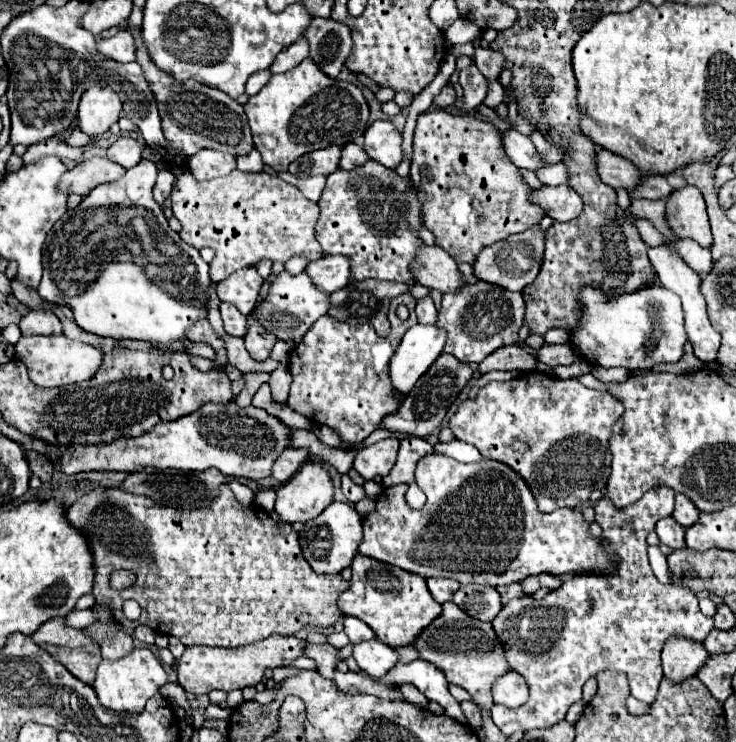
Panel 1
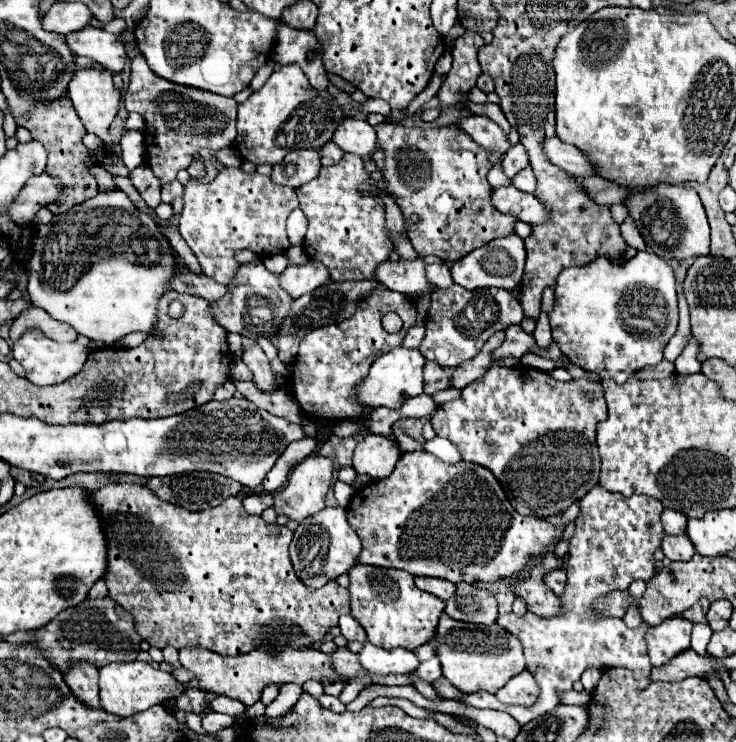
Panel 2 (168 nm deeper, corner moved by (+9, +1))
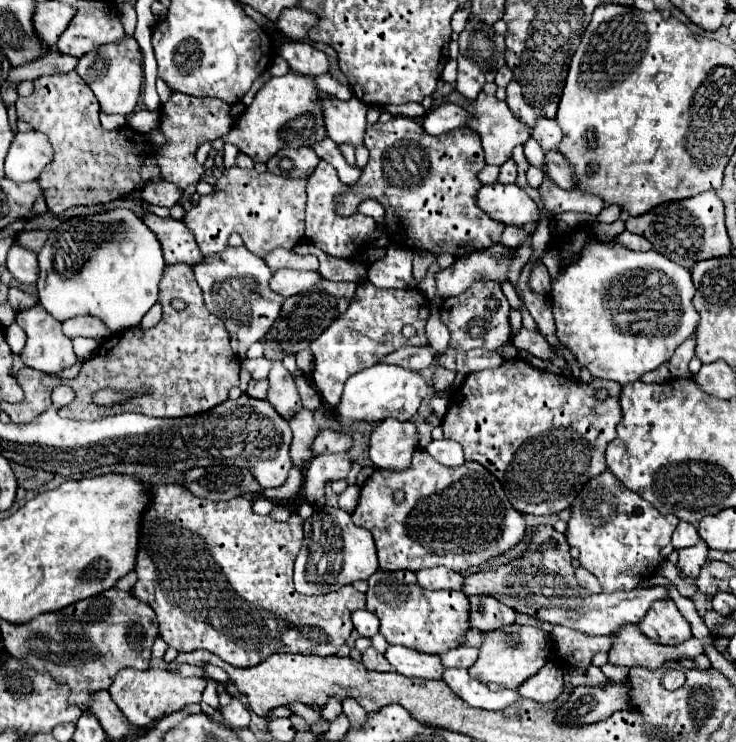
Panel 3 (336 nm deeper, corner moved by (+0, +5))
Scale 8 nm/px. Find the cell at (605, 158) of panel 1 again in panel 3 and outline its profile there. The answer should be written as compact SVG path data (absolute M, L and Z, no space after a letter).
M539 120L531 132L531 136L541 144L545 152L559 150L559 144L563 140L563 132L555 120Z

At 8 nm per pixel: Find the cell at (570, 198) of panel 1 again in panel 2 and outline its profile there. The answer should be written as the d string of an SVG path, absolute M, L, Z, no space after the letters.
M500 186L492 190L492 206L502 214L512 214L514 218L528 222L528 224L540 224L548 220L548 208L536 200L534 194L520 192L514 186Z

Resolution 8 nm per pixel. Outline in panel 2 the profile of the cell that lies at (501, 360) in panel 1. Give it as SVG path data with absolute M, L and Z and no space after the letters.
M496 332L496 334L484 344L484 348L482 348L482 352L480 352L478 356L474 356L472 360L466 360L466 362L462 362L460 366L456 366L456 370L454 370L454 374L452 374L452 386L458 388L458 390L462 390L462 388L468 386L470 382L478 380L478 378L488 370L488 366L492 364L492 358L490 358L492 350L498 348L502 342L504 342L504 332Z

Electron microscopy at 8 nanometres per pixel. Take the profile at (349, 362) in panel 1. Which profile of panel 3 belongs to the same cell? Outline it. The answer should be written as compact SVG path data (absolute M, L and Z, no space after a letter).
M361 282L347 312L339 320L335 320L317 340L311 342L311 352L315 358L315 368L311 376L323 402L329 408L337 408L345 380L349 376L369 366L375 366L387 354L405 346L409 342L409 338L401 334L401 328L405 324L411 324L417 330L417 334L413 336L413 344L427 344L425 338L427 318L429 318L429 302L417 288L385 290L369 282Z

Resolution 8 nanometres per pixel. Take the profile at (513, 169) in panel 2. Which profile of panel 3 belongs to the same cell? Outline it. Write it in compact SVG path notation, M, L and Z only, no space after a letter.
M507 160L503 166L501 166L501 174L499 174L499 182L503 184L511 184L517 180L517 164L513 160Z

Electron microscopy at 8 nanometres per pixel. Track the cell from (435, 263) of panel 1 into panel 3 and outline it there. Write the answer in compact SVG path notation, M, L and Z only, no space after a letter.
M389 246L385 258L377 260L369 268L369 282L373 282L379 288L415 288L415 276L413 276L413 256L409 248L399 248L399 246Z

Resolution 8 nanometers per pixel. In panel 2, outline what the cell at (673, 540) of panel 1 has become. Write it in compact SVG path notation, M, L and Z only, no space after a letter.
M666 534L662 540L662 552L672 562L688 562L696 554L696 548L686 534L684 536L668 536Z

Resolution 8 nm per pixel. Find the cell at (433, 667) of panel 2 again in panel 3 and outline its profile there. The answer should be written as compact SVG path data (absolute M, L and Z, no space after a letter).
M453 648L441 654L443 668L469 668L477 658L477 648Z

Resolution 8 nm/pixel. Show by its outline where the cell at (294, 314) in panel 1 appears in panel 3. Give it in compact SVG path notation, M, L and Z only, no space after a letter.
M229 246L225 248L225 252L205 258L201 264L197 264L197 268L193 268L193 272L203 290L205 306L209 308L209 312L213 312L217 318L225 322L225 328L231 336L231 348L233 352L237 352L237 356L243 358L247 348L253 342L263 340L265 332L269 332L285 300L281 298L281 294L269 288L269 280L273 276L271 268L265 264L261 256L255 256L245 246Z

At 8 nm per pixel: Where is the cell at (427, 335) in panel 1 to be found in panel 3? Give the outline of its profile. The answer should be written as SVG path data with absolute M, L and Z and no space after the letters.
M375 364L371 368L365 368L357 374L353 374L345 382L345 390L341 396L341 404L337 406L335 414L339 422L353 424L359 420L385 420L385 418L397 418L397 420L411 420L417 414L419 404L423 398L439 394L433 384L427 382L427 378L421 372L413 372L409 368L401 368L397 364Z

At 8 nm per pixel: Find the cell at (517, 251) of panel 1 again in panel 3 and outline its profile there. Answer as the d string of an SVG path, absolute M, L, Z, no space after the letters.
M493 244L483 252L471 252L459 258L451 268L437 272L439 298L463 294L471 284L481 280L493 280L497 284L507 282L513 258L517 258L517 248L505 244Z

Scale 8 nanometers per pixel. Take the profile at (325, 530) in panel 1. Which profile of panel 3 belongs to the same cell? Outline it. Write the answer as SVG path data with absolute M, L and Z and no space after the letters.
M315 508L313 516L305 520L305 538L295 560L295 588L301 594L335 592L355 580L367 580L379 570L373 536L367 528L353 524L351 514L341 508Z

